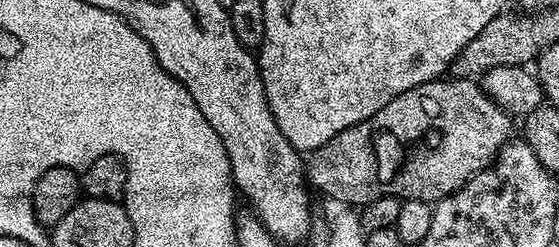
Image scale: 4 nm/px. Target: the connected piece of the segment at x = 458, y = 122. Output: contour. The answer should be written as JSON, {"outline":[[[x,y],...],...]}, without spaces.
{"outline":[[[441,78],[431,80],[430,82],[422,82],[418,86],[414,86],[410,90],[406,90],[406,94],[398,94],[398,98],[390,98],[390,102],[386,102],[386,106],[382,106],[382,110],[378,110],[378,114],[374,114],[370,118],[366,118],[362,122],[358,122],[354,126],[350,126],[346,130],[342,130],[338,134],[334,134],[334,138],[330,138],[330,142],[326,142],[322,146],[318,146],[306,156],[306,179],[313,189],[316,188],[324,196],[329,196],[332,200],[341,200],[344,206],[363,206],[370,202],[378,202],[378,198],[390,198],[397,196],[401,202],[406,200],[426,200],[435,202],[446,198],[450,194],[454,194],[460,188],[464,187],[466,182],[470,182],[470,178],[474,178],[476,173],[484,172],[487,168],[491,168],[496,163],[496,155],[502,150],[502,146],[513,139],[512,132],[513,117],[509,115],[505,109],[501,108],[491,99],[481,88],[476,80],[457,80],[455,78]]]}

